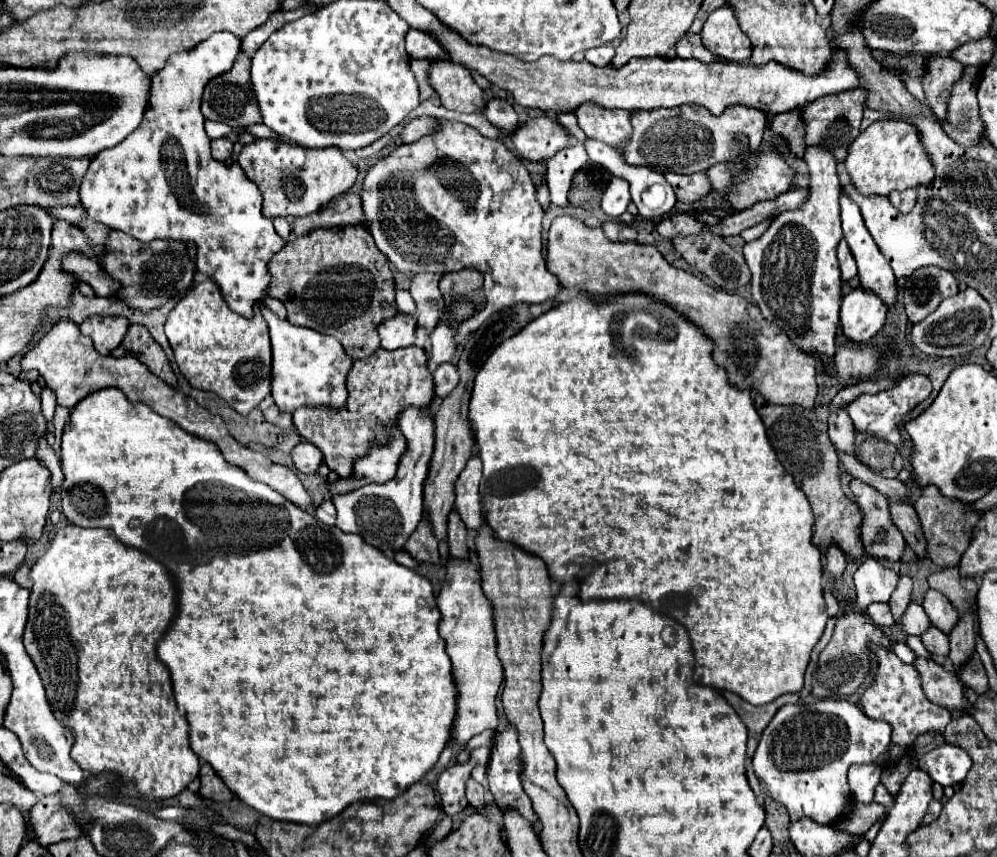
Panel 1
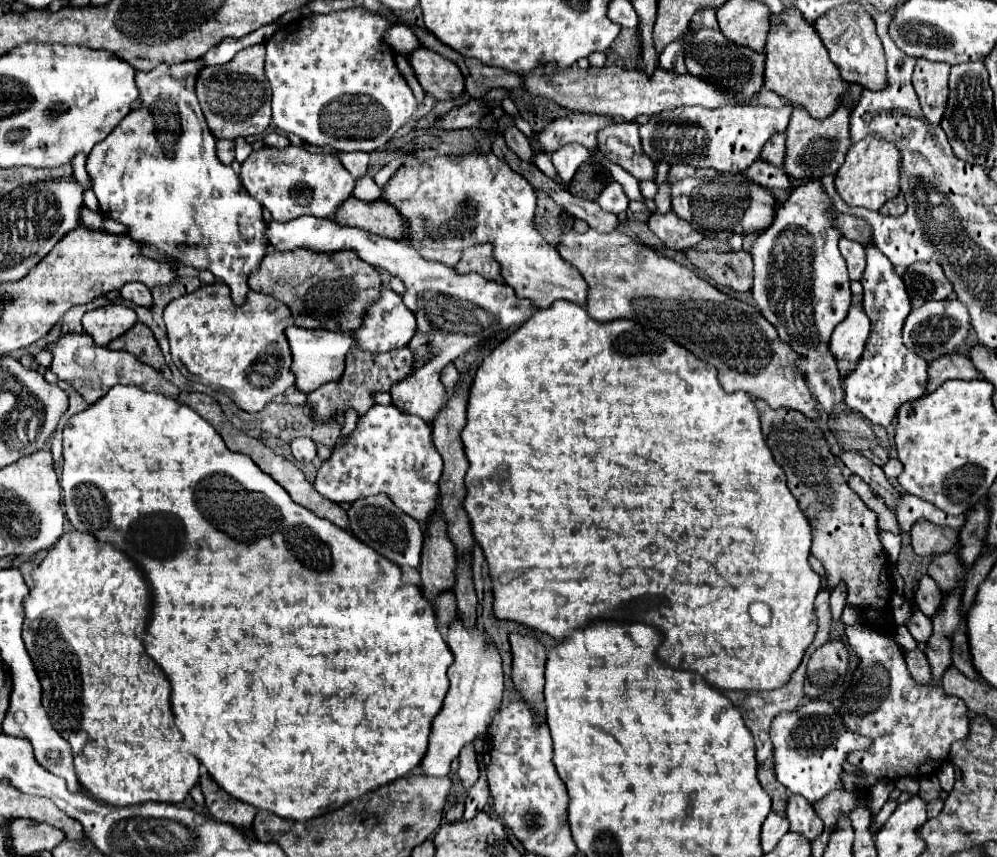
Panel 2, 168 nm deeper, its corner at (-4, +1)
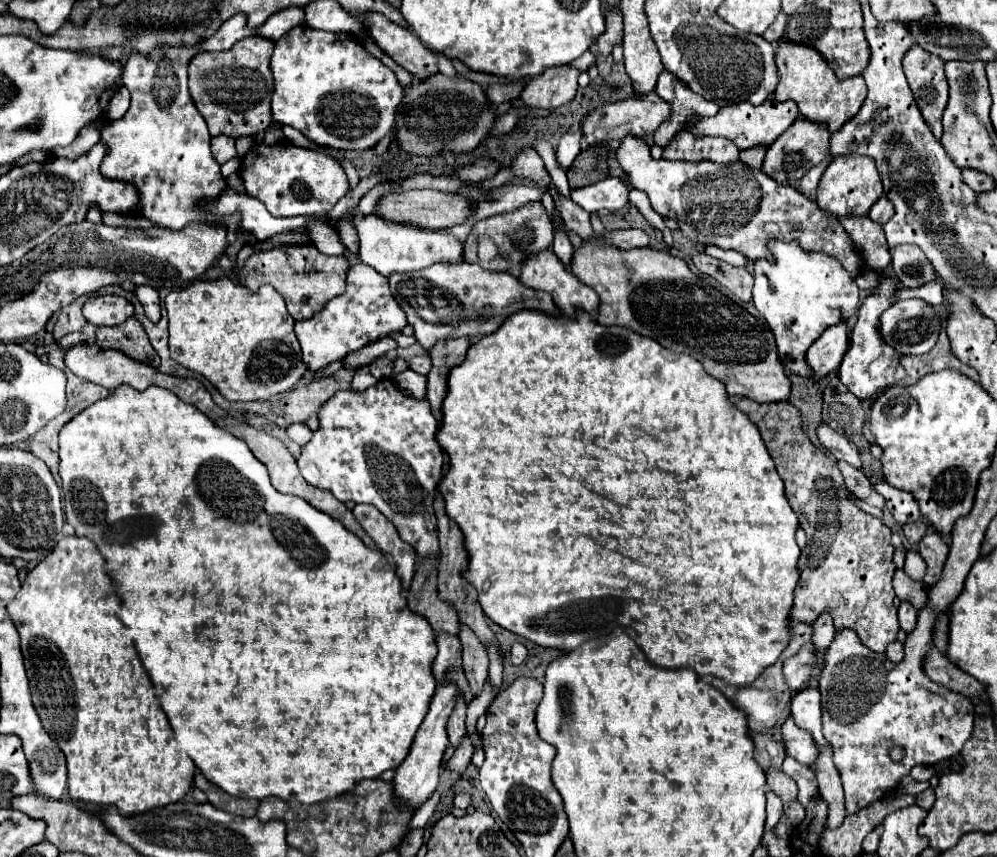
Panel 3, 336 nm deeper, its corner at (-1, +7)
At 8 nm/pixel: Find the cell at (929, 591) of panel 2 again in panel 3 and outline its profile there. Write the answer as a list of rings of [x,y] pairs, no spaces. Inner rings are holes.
[[[909,550],[907,556],[905,556],[905,568],[903,568],[903,570],[907,572],[907,576],[909,576],[911,580],[919,580],[919,582],[921,582],[923,576],[925,576],[927,566],[925,566],[923,558],[921,558],[917,552]]]

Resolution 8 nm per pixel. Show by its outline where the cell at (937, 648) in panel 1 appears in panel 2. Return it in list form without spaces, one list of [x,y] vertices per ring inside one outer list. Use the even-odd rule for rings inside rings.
[[[918,608],[912,610],[910,620],[904,624],[908,628],[908,632],[914,636],[916,642],[926,642],[932,634],[932,622],[928,616],[924,616],[922,612],[918,612]]]

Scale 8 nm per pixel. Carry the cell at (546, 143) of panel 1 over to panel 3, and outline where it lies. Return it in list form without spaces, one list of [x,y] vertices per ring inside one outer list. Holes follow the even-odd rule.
[[[655,92],[649,94],[635,94],[627,100],[619,100],[613,104],[603,104],[599,108],[593,108],[587,112],[581,120],[581,132],[585,134],[587,144],[609,144],[611,140],[621,140],[627,134],[635,136],[647,136],[653,134],[663,120],[667,120],[671,114],[671,108],[665,100],[661,100]]]

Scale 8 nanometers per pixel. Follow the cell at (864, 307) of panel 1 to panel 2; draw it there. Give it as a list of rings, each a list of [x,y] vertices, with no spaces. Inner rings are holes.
[[[858,306],[850,308],[850,314],[840,322],[830,338],[830,352],[836,360],[858,360],[864,352],[866,338],[870,334],[870,320]]]

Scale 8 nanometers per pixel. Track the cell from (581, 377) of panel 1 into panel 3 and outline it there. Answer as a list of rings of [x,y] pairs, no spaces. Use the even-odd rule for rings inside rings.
[[[519,310],[515,312],[511,318],[507,318],[507,322],[489,336],[483,336],[475,346],[469,348],[467,358],[463,364],[457,366],[457,370],[453,370],[453,374],[449,374],[449,394],[443,402],[443,422],[441,422],[441,430],[437,432],[437,442],[439,446],[449,454],[451,458],[451,468],[447,472],[447,476],[441,480],[439,490],[445,498],[445,510],[447,514],[459,524],[463,536],[465,536],[465,548],[469,552],[469,568],[467,568],[467,578],[473,582],[473,586],[479,592],[479,604],[483,608],[483,612],[501,628],[511,630],[539,646],[549,646],[549,648],[561,648],[561,650],[573,650],[579,644],[591,640],[591,638],[601,638],[607,636],[613,628],[617,626],[631,626],[637,630],[637,644],[639,648],[645,650],[645,656],[663,668],[691,668],[695,670],[699,676],[715,676],[721,678],[729,684],[735,686],[749,686],[753,684],[759,674],[773,666],[779,656],[783,654],[783,650],[787,648],[793,632],[791,632],[791,624],[789,624],[789,614],[793,608],[793,590],[799,582],[799,546],[795,542],[795,532],[799,528],[797,516],[791,510],[787,498],[785,498],[785,486],[781,476],[775,470],[775,464],[761,440],[759,428],[747,418],[747,414],[743,414],[739,408],[733,406],[733,402],[729,400],[729,394],[725,390],[725,384],[719,382],[717,378],[705,374],[703,366],[687,356],[687,354],[677,354],[673,350],[663,348],[659,342],[641,336],[637,332],[633,332],[631,328],[625,326],[601,326],[597,320],[593,320],[593,316],[585,310],[575,310],[575,316],[553,316],[541,310]]]

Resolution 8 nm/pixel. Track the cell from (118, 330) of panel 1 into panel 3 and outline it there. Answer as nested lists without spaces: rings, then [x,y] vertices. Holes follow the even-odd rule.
[[[97,296],[85,302],[83,316],[95,326],[117,326],[133,316],[133,306],[121,296]]]

